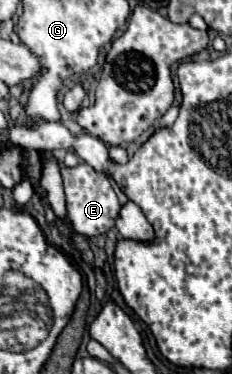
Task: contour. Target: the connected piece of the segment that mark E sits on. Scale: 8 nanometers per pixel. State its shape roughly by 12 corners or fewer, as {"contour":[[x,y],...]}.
{"contour":[[87,163],[61,165],[65,223],[107,233],[119,215],[109,177]]}

